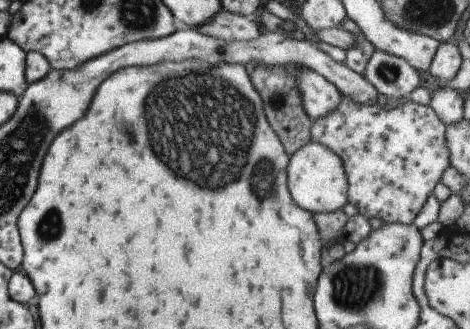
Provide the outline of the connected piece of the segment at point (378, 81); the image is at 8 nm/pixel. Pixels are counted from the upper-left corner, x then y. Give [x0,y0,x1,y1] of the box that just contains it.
[364,51,419,99]

